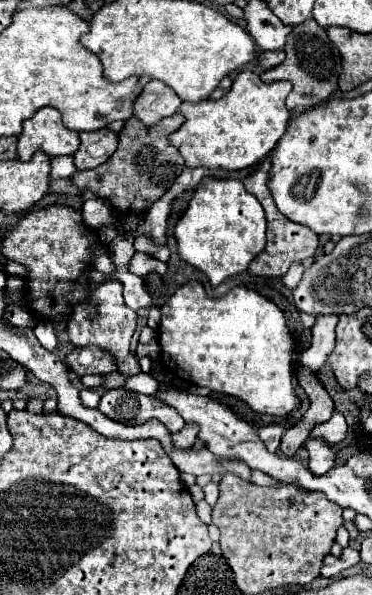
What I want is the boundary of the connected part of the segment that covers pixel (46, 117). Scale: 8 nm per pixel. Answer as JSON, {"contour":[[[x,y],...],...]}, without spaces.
{"contour":[[[43,107],[23,123],[17,153],[21,161],[27,161],[39,149],[43,149],[49,157],[57,157],[57,155],[73,155],[77,147],[79,133],[69,131],[63,125],[61,113],[57,109]]]}

